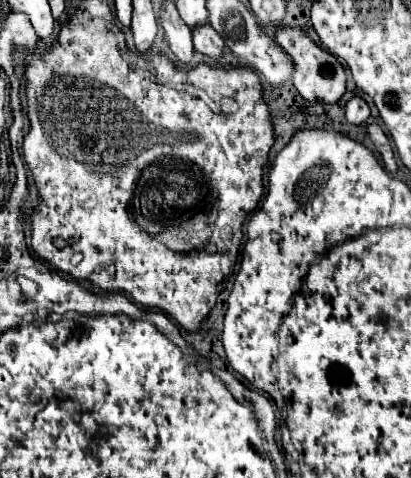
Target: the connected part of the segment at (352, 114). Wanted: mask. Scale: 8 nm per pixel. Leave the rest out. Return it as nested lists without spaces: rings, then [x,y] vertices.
[[[354,96],[348,100],[346,104],[346,120],[350,124],[364,124],[370,116],[370,108],[368,104],[360,98],[360,96]]]

